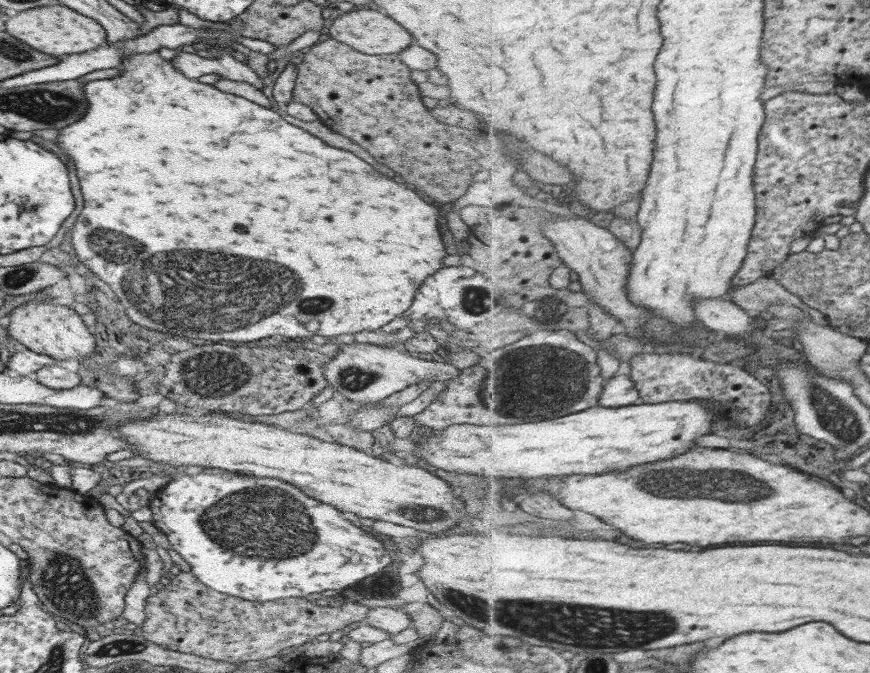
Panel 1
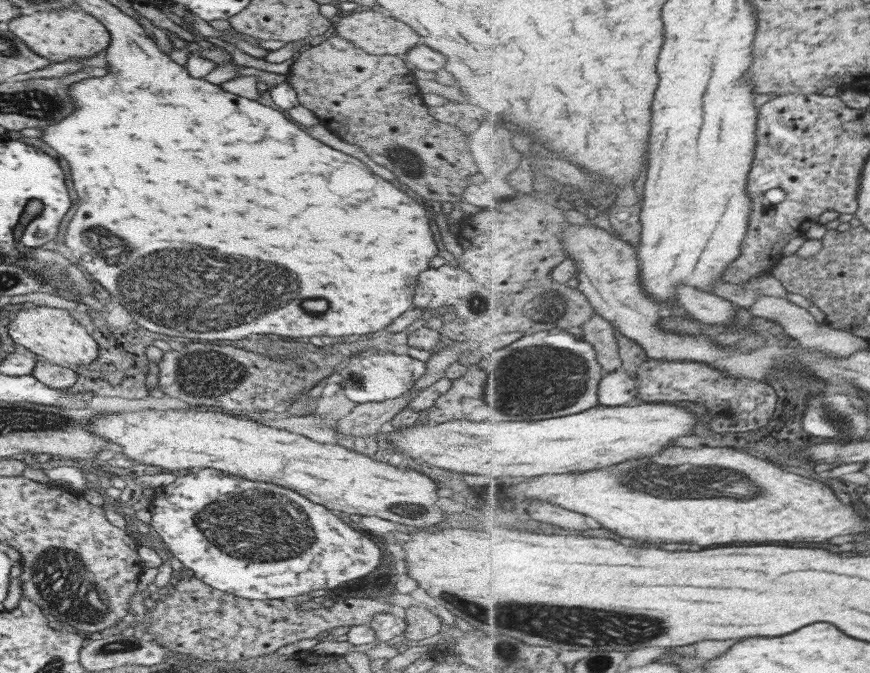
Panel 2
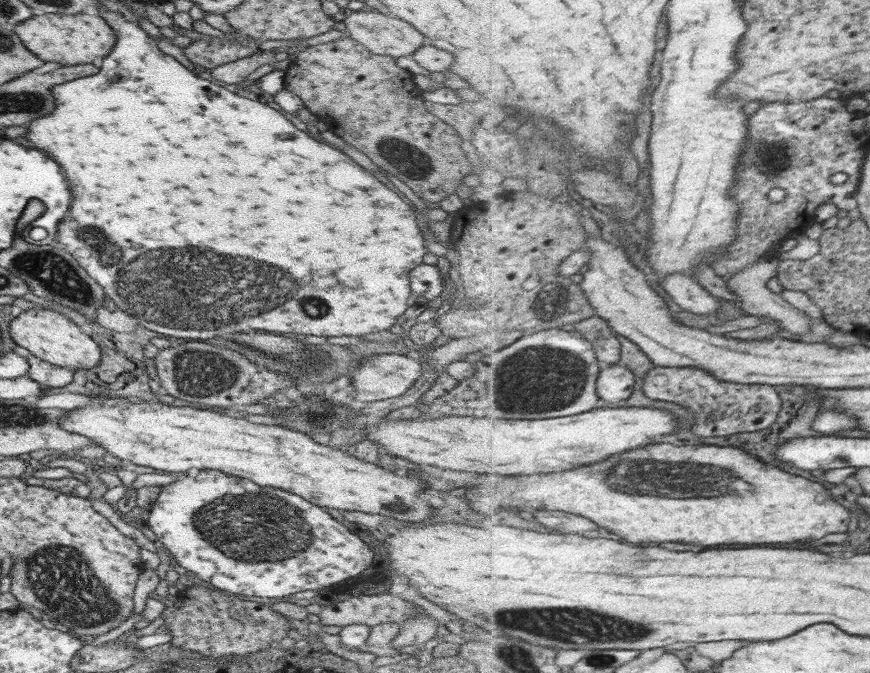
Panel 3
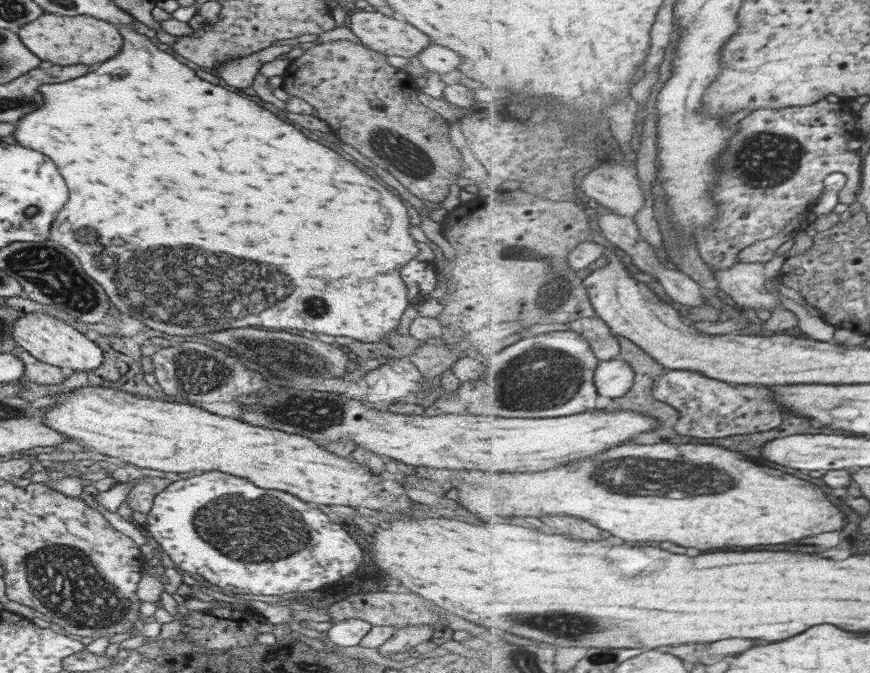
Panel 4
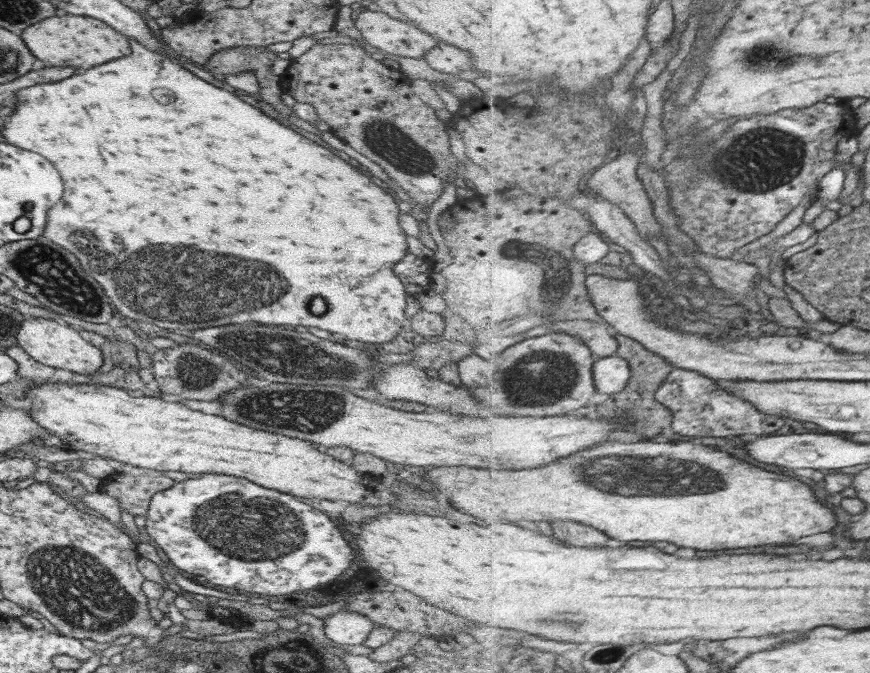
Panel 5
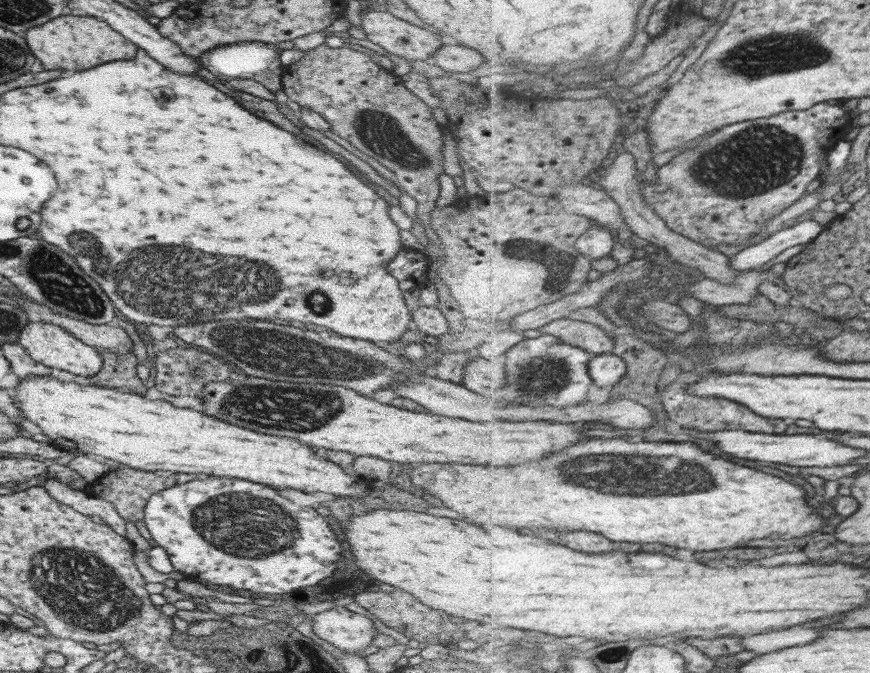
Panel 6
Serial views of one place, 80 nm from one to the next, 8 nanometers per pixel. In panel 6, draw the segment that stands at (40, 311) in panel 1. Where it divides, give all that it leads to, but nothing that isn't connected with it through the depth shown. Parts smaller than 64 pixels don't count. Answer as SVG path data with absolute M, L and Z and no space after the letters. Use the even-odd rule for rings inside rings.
M33 318L19 332L17 344L25 350L25 353L34 362L47 366L49 369L65 370L65 372L71 372L71 374L80 377L95 375L101 368L104 359L100 354L100 350L73 339L67 331L56 325L43 323Z

